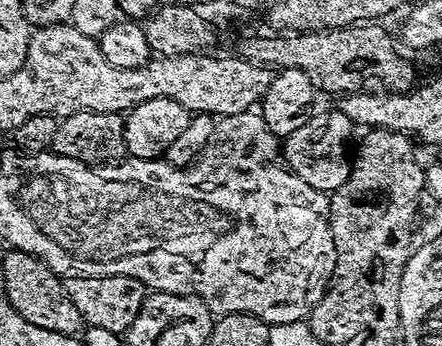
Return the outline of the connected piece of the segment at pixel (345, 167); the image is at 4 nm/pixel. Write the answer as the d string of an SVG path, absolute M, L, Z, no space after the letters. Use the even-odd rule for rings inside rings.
M342 109L327 110L324 114L323 111L317 112L308 122L301 124L297 132L282 139L283 161L294 174L305 180L305 184L324 192L334 192L341 188L341 184L345 184L351 171L349 157L349 147L352 145L351 130L353 131L353 124L349 116L343 114Z

